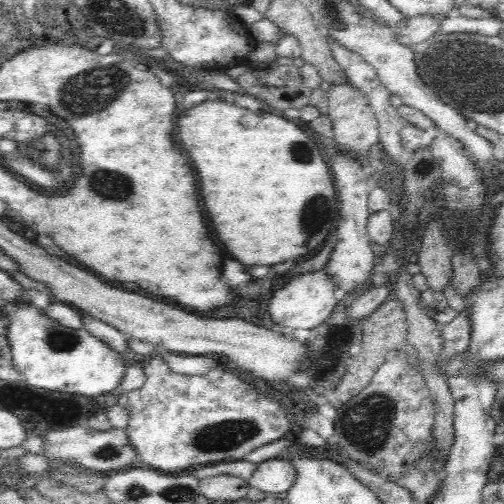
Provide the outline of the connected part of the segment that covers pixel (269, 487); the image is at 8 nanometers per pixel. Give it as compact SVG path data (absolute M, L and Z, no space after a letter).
M284 459L267 460L256 464L256 468L246 481L249 487L257 488L260 492L286 492L294 482L294 467Z

